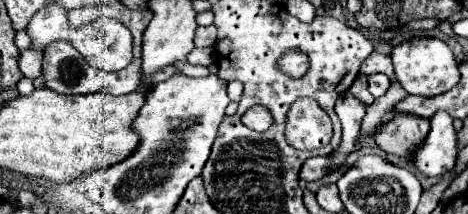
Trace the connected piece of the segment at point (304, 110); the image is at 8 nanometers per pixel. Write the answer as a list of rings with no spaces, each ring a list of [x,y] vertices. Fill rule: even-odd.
[[[298,99],[286,115],[286,139],[296,149],[320,149],[332,139],[332,121],[314,99]]]

